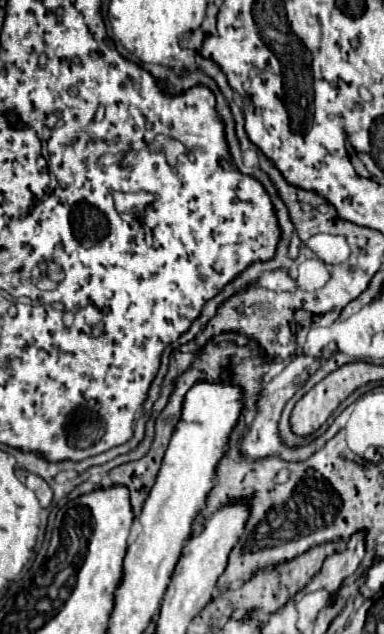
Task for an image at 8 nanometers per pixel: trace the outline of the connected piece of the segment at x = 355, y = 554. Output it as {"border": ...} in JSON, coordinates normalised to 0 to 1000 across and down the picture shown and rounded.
{"border":[[[927,838],[922,844],[911,844],[901,866],[865,872],[844,885],[833,904],[823,904],[818,913],[802,920],[802,929],[844,926],[844,929],[865,929],[865,935],[870,935],[885,926],[885,920],[932,897],[943,879],[948,879],[948,853],[953,853],[948,838]]]}

